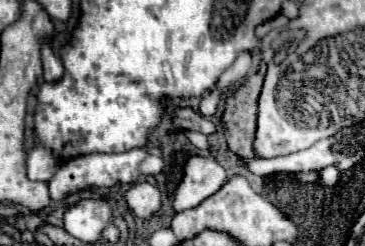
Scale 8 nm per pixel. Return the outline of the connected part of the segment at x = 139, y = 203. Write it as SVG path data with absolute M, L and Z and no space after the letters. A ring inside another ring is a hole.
M133 183L125 193L123 199L127 207L137 215L137 217L151 217L153 213L159 211L161 207L161 193L153 183Z

